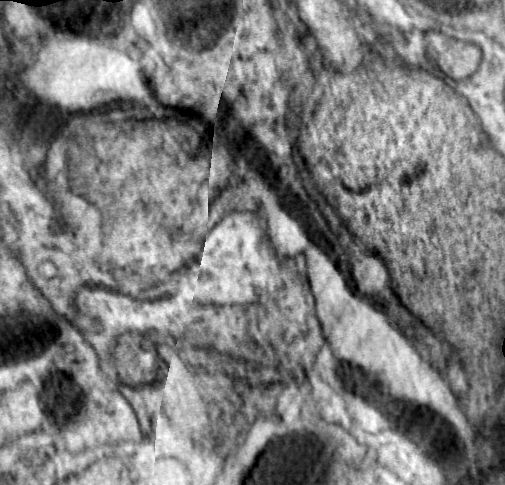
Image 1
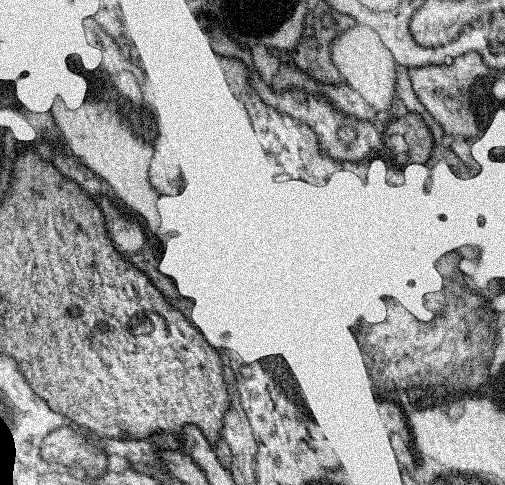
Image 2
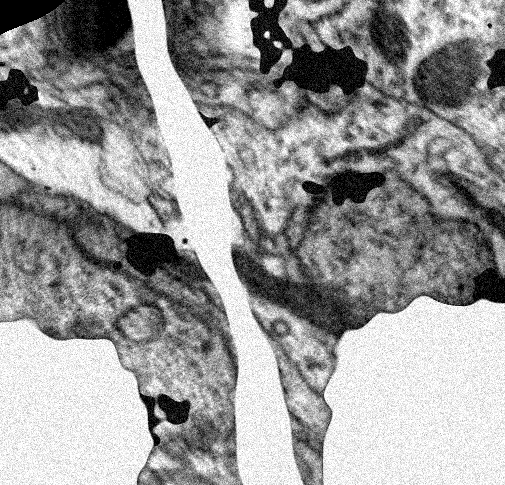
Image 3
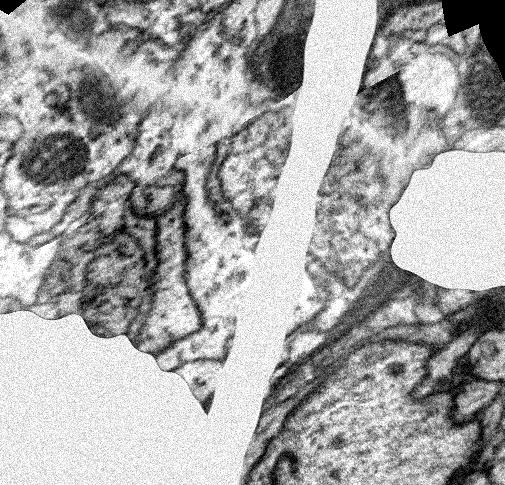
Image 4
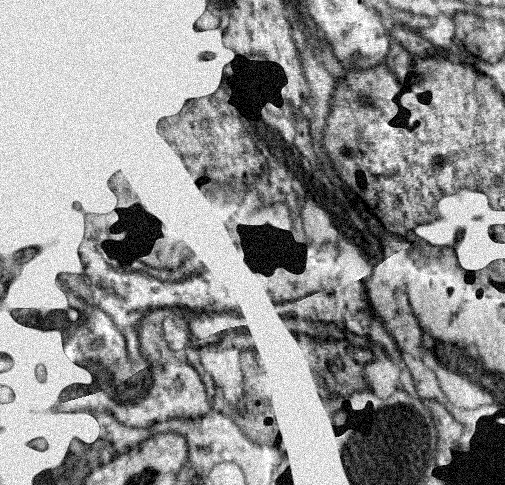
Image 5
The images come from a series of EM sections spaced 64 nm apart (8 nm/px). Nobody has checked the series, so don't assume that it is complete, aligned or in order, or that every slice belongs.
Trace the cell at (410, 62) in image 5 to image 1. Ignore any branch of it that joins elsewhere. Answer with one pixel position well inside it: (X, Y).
(376, 64)

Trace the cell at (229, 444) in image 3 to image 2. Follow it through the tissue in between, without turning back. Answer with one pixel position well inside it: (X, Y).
(223, 453)

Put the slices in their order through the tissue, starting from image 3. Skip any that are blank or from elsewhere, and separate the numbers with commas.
3, 2, 1, 5, 4

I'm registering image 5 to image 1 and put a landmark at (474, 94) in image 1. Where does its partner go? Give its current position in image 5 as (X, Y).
(504, 72)

